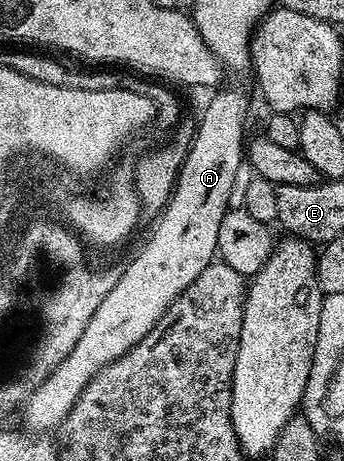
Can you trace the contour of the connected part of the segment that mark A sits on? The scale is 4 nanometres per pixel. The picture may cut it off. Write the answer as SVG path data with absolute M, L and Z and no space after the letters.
M218 90L206 104L202 116L197 121L194 139L190 144L190 151L182 162L174 182L173 192L166 203L165 208L153 221L154 229L146 240L146 245L130 260L130 265L123 270L115 279L112 290L96 306L88 326L84 326L84 334L80 334L80 342L72 346L72 350L60 362L60 366L45 382L34 391L24 405L26 411L26 424L31 428L31 433L46 434L49 428L57 429L66 421L66 415L72 410L76 398L88 386L91 378L104 366L111 364L116 358L120 358L132 346L136 346L149 332L160 322L160 318L176 302L176 298L196 278L200 278L202 271L210 264L215 263L218 251L218 239L220 238L220 222L224 222L224 214L230 208L228 194L232 194L232 182L244 168L244 143L246 136L246 96L242 92L222 92Z

